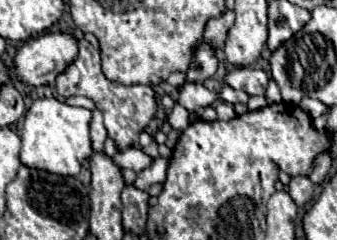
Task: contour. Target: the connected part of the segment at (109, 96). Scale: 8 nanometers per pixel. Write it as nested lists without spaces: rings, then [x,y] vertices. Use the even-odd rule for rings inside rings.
[[[77,40],[79,54],[77,58],[57,76],[55,88],[61,96],[87,96],[95,102],[95,106],[103,114],[103,124],[107,128],[109,138],[115,142],[117,150],[123,152],[139,142],[139,134],[147,128],[151,118],[155,118],[157,112],[157,96],[151,86],[121,86],[111,80],[107,80],[101,72],[101,60],[99,50],[93,48],[87,40]]]

